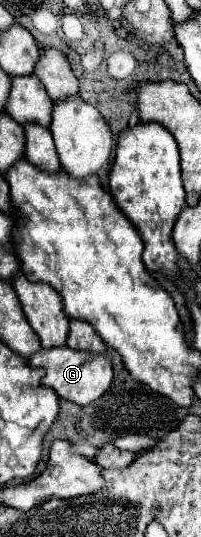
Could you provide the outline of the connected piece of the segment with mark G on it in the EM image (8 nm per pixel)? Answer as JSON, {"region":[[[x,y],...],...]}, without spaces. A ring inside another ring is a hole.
{"region":[[[62,346],[60,350],[40,350],[28,360],[30,366],[38,366],[44,370],[42,386],[54,388],[56,394],[64,400],[76,402],[80,406],[86,406],[94,400],[98,400],[112,382],[112,360],[110,358],[88,358],[88,354],[76,354],[76,350],[68,350],[68,346]]]}

